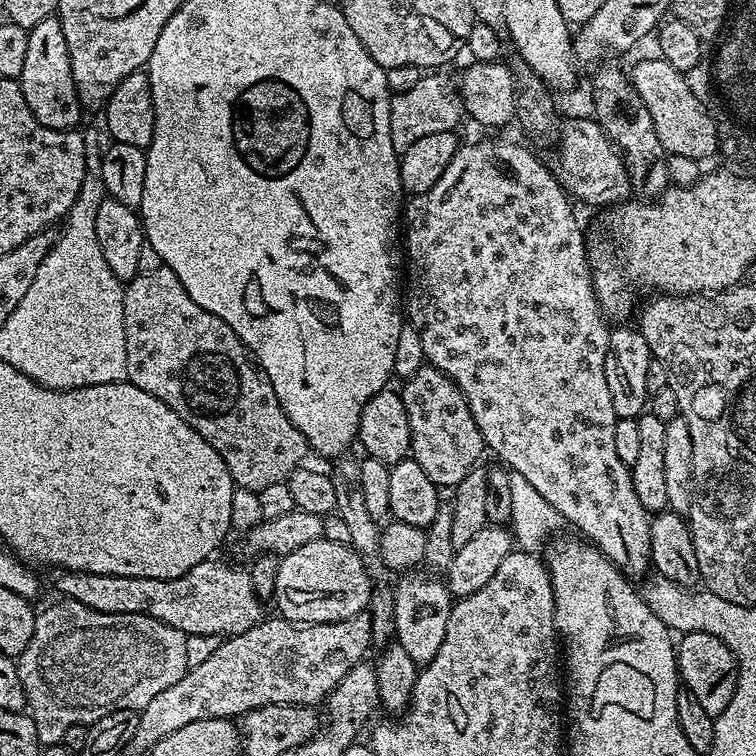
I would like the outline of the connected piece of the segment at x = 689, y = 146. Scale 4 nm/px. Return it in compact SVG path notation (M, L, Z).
M653 58L640 60L630 68L630 79L654 122L658 142L662 142L669 157L704 160L715 154L716 143L720 140L719 134L716 133L718 124L708 112L707 103L701 98L699 100L695 90L688 85L689 77L685 73L674 70L670 62Z

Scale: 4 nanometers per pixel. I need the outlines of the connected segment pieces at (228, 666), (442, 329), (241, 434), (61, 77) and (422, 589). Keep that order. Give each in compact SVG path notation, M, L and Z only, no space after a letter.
M364 614L333 624L292 624L283 618L275 619L266 618L238 636L221 639L217 643L220 645L201 664L193 663L187 674L174 682L174 686L162 690L162 694L154 694L154 698L139 709L138 730L134 730L131 751L147 753L149 748L162 742L166 734L174 734L174 730L182 730L182 726L190 726L190 722L202 722L206 718L240 718L250 710L271 704L323 705L346 674L350 674L350 670L354 670L354 666L361 663L373 647L371 622Z
M484 140L481 144L461 143L460 149L456 152L456 157L450 162L450 166L446 166L446 170L442 173L442 178L438 178L438 182L434 182L434 186L430 186L430 190L426 190L426 194L418 194L411 197L407 201L406 207L402 212L402 228L406 233L406 256L408 252L408 264L406 260L406 316L410 321L411 327L418 330L418 334L422 338L422 350L427 363L432 364L438 370L442 370L449 376L458 386L458 390L462 390L462 394L466 398L466 402L470 406L470 414L474 414L474 422L478 422L478 430L482 430L482 438L489 453L493 452L497 456L501 465L507 466L511 471L522 474L522 478L526 478L526 482L530 482L530 486L534 486L534 490L538 490L538 494L542 494L542 498L546 498L546 502L557 506L565 506L564 504L572 504L572 508L576 512L592 512L592 520L596 524L608 524L608 528L612 532L616 532L616 556L614 555L614 563L625 576L629 578L637 578L644 571L649 571L650 561L650 526L652 525L650 513L642 506L642 502L638 502L638 494L634 494L634 482L632 481L632 470L629 465L624 464L618 458L618 450L614 450L614 426L618 419L614 410L614 402L610 398L610 386L606 386L606 350L608 349L608 333L610 324L600 311L600 303L596 301L594 294L594 286L592 285L592 271L588 267L588 251L586 249L586 232L580 229L580 224L576 221L576 212L572 209L573 201L567 192L564 191L564 185L560 183L557 173L552 172L531 152L528 148L523 148L520 144L507 144L504 140Z
M163 266L141 271L139 276L124 284L124 329L126 330L126 380L146 390L146 394L157 396L163 404L170 406L178 418L182 418L226 462L230 478L237 489L245 488L249 494L261 492L266 486L282 484L292 472L305 463L310 449L302 430L286 418L286 410L270 386L270 378L256 363L248 348L234 334L218 314L202 310L190 294L178 282L178 274Z
M55 15L38 22L28 33L30 43L26 50L26 63L22 66L22 74L19 76L20 89L38 122L47 128L62 128L72 130L77 127L80 120L82 105L76 87L74 86L74 74L70 70L70 54L66 46L66 34L62 34L62 26Z
M412 570L401 576L395 585L394 623L397 626L395 643L400 644L402 650L406 650L406 654L410 654L416 665L423 666L430 663L434 654L438 654L438 649L442 647L454 597L448 591L447 583L443 579L427 571Z

